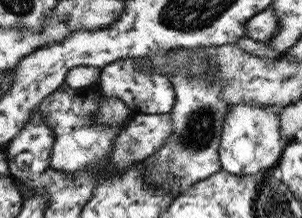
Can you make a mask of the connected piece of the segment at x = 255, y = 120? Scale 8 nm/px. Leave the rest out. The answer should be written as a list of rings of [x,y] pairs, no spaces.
[[[235,104],[229,108],[219,148],[222,171],[237,176],[257,174],[270,169],[279,158],[282,158],[283,146],[279,140],[280,119],[271,109],[271,106],[263,108],[249,104]]]

